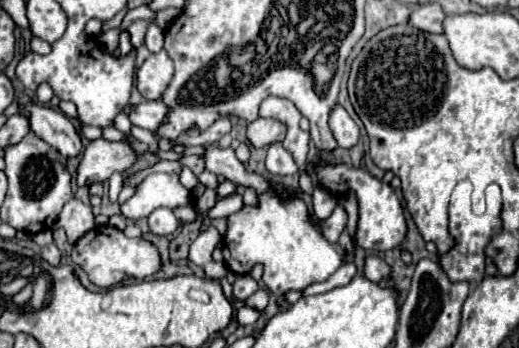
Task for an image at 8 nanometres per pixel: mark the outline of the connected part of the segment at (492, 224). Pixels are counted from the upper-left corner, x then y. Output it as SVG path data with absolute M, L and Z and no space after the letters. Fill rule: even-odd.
M459 181L457 187L453 189L451 203L449 203L449 233L455 241L455 245L447 253L439 253L439 267L443 273L449 277L451 283L467 281L467 283L479 283L485 277L485 249L491 243L491 239L503 229L501 223L501 207L503 207L503 197L501 197L501 187L497 183L487 185L485 189L485 199L487 199L487 211L483 215L473 215L471 211L471 191L473 185L471 181Z

